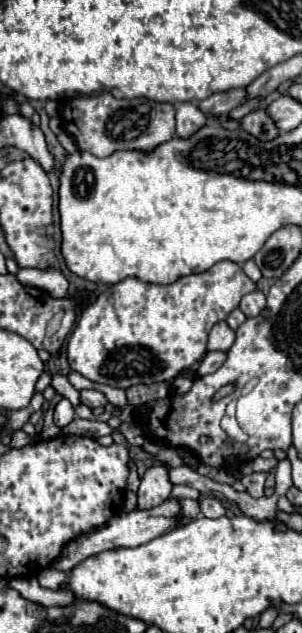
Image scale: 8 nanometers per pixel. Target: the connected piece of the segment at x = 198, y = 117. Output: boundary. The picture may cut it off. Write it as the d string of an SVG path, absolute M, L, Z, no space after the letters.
M180 103L176 109L176 137L188 139L206 125L206 115L196 103Z

